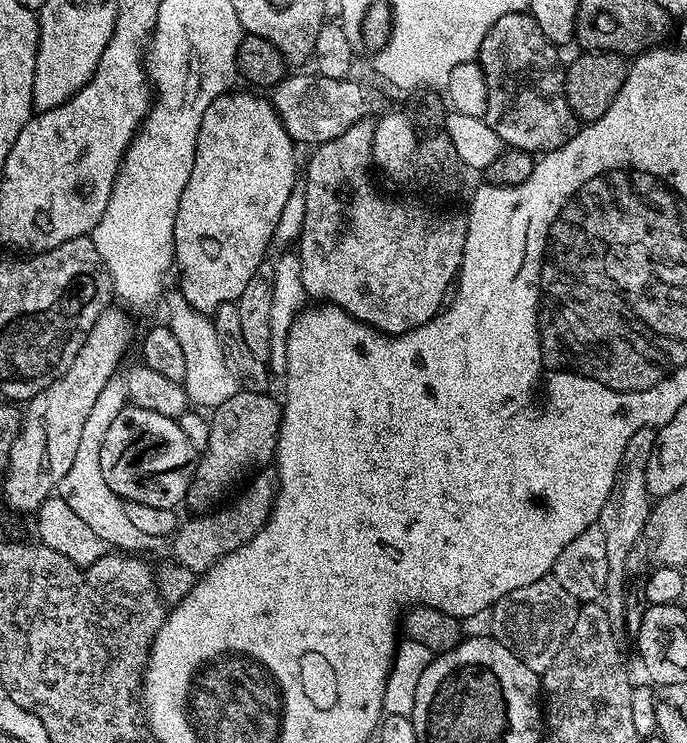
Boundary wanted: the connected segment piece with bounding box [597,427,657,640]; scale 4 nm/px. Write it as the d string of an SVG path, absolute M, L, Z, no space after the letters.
M643 427L626 442L625 453L619 470L616 472L615 484L602 506L602 514L599 515L597 523L605 535L605 549L607 560L606 586L602 603L607 612L609 633L617 640L627 635L627 612L626 602L628 590L626 580L628 578L628 562L630 556L639 545L642 530L648 521L651 512L652 497L646 490L646 465L650 460L650 453L656 441L657 429Z

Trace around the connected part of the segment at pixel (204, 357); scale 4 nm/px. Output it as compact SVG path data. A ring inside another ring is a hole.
M168 290L163 293L162 305L164 312L168 315L166 327L178 338L182 354L186 358L186 378L184 389L189 401L193 405L204 410L216 409L220 403L226 402L236 391L238 391L237 377L228 369L228 360L224 357L224 348L220 345L221 337L218 335L213 321L205 313L194 310L190 302L179 290ZM196 326L196 340L189 340Z

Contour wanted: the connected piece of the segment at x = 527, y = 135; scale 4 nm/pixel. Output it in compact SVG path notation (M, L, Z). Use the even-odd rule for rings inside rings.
M528 12L498 18L486 38L482 38L478 61L489 95L484 119L509 149L533 154L552 152L578 131L564 93L565 69L562 64L560 68L556 52L559 52L557 45L548 41Z

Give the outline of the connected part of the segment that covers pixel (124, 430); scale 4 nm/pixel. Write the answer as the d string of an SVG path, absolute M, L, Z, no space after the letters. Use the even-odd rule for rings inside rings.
M126 406L102 442L102 478L129 504L176 510L185 503L197 459L198 453L173 417Z

